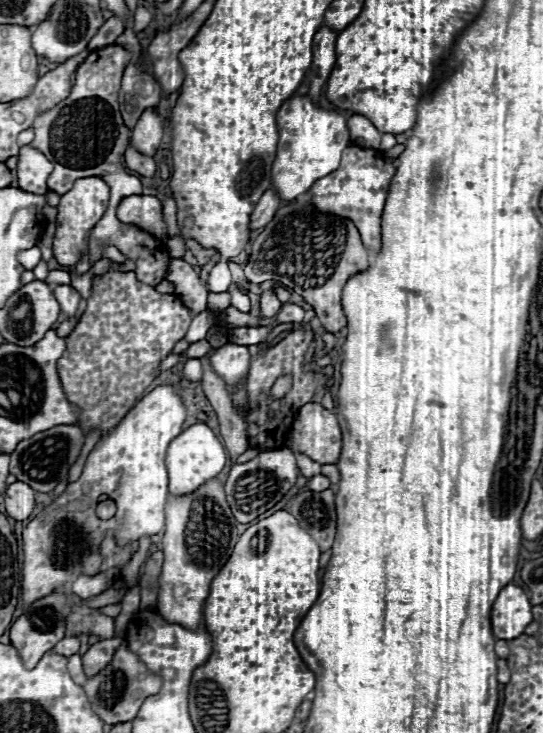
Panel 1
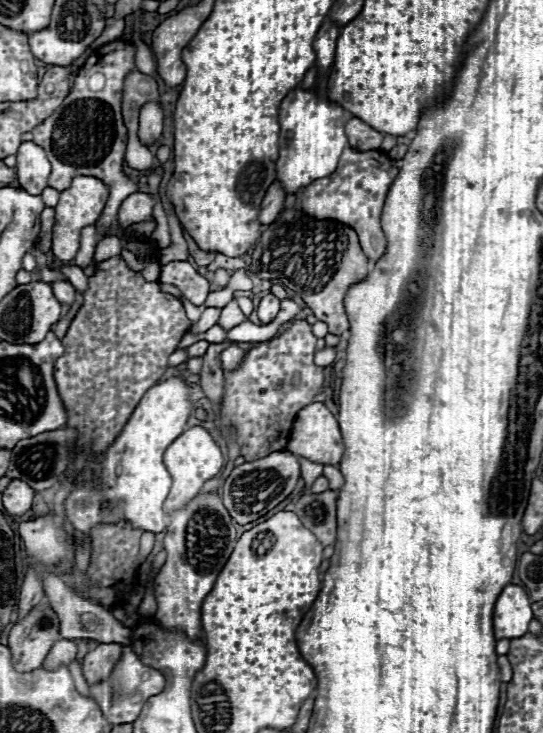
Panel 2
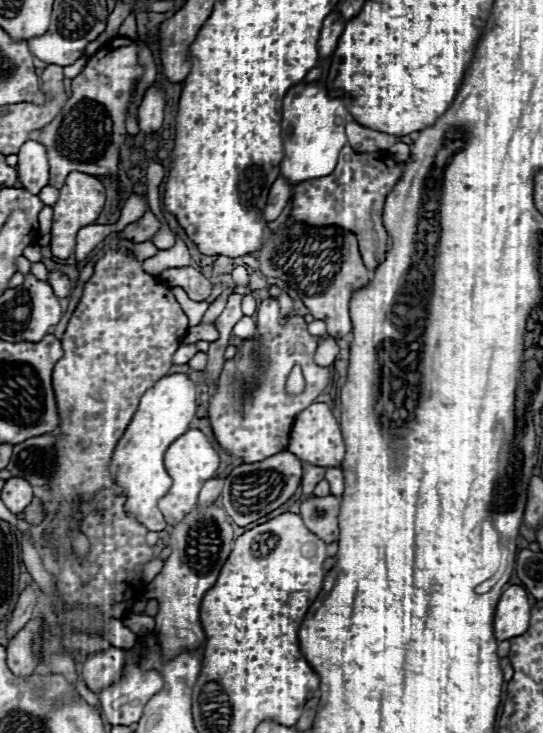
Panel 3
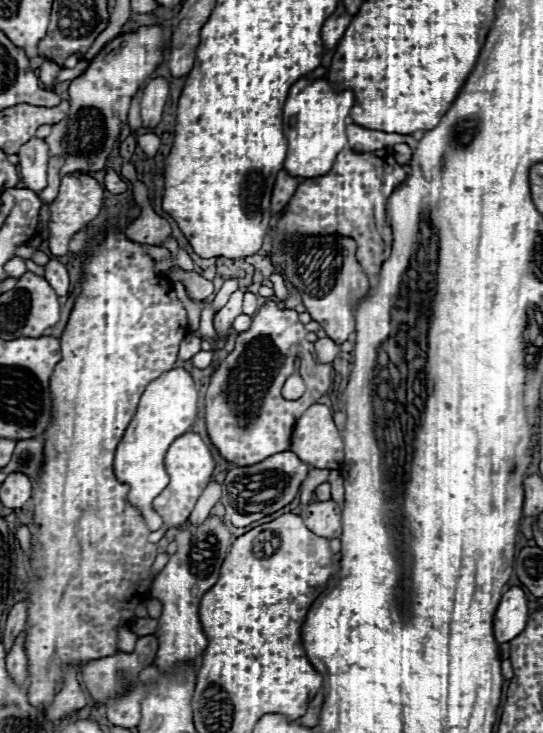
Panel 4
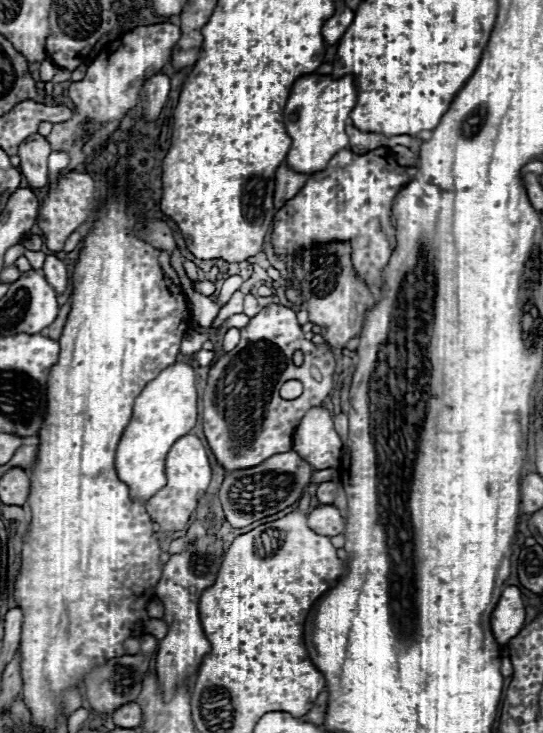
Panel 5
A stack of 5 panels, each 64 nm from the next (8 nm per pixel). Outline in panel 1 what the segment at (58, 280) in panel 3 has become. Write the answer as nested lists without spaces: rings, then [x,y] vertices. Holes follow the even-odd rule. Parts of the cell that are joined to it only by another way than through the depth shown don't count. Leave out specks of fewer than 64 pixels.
[[[58,284],[58,286],[54,288],[54,296],[58,298],[62,312],[64,312],[66,316],[74,316],[76,308],[78,308],[78,302],[80,302],[80,294],[78,294],[72,286]]]

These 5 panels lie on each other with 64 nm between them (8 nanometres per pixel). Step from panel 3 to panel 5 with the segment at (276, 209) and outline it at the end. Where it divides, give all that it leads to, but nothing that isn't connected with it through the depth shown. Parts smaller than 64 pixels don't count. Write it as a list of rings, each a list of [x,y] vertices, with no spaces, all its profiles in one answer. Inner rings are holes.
[[[282,162],[282,166],[278,166],[276,170],[276,194],[274,194],[274,206],[282,208],[286,200],[294,198],[306,184],[308,174],[294,174],[294,170],[290,170],[290,166],[286,166],[286,162]]]

